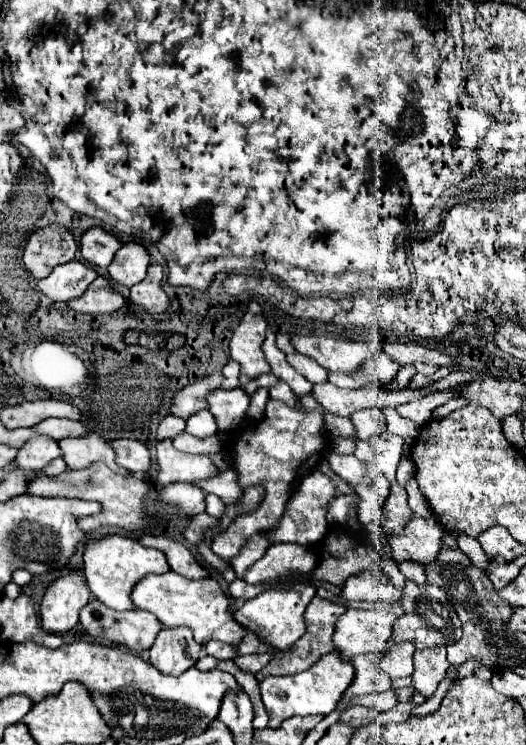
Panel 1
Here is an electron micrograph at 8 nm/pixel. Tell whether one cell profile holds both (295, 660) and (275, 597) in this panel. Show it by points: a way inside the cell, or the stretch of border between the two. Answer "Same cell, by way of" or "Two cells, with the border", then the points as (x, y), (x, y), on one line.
Two cells, with the border (273, 654), (286, 654), (298, 643), (299, 638), (303, 636), (306, 630), (304, 615), (307, 606), (316, 595)

